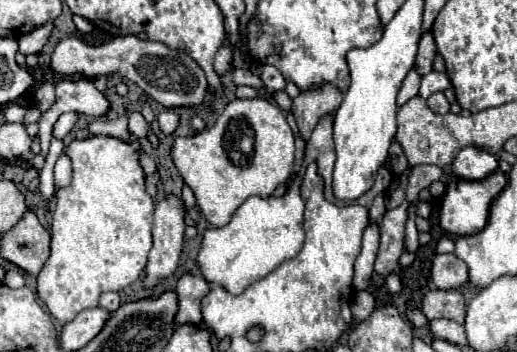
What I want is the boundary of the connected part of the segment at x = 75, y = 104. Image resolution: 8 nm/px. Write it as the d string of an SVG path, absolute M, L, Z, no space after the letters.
M82 78L78 82L66 82L56 86L56 102L48 112L44 112L38 121L38 137L41 150L34 156L32 166L39 171L42 169L49 152L52 136L52 124L58 120L62 112L80 112L88 116L104 116L108 110L108 100L96 86Z

